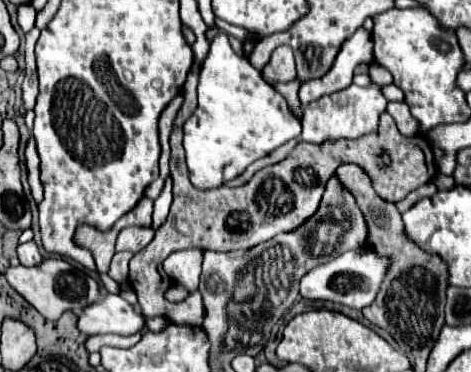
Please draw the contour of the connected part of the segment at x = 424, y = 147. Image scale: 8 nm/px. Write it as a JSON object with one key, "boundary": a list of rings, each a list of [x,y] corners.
{"boundary":[[[187,78],[185,88],[183,88],[183,96],[185,102],[177,114],[175,120],[175,128],[171,132],[171,178],[173,178],[173,204],[171,204],[171,212],[167,216],[167,220],[161,224],[161,228],[157,230],[153,242],[137,252],[131,258],[129,264],[129,284],[133,286],[139,306],[143,310],[145,316],[165,317],[170,322],[178,325],[201,326],[204,316],[204,307],[202,297],[199,291],[191,293],[185,300],[177,303],[169,302],[165,298],[165,292],[169,288],[169,280],[167,276],[163,276],[159,272],[161,262],[177,252],[177,250],[185,250],[189,246],[199,246],[199,248],[209,248],[209,250],[221,250],[221,252],[229,252],[229,250],[249,250],[265,240],[271,240],[275,234],[281,232],[289,232],[295,230],[297,226],[301,226],[307,218],[311,218],[315,214],[315,210],[319,208],[323,190],[327,180],[331,178],[331,174],[337,170],[337,166],[345,164],[345,162],[353,162],[359,164],[373,180],[373,186],[377,190],[377,194],[387,200],[387,202],[399,202],[403,200],[409,192],[413,192],[415,188],[427,184],[429,180],[435,178],[435,160],[433,160],[433,152],[431,152],[431,144],[425,142],[421,136],[413,136],[413,138],[405,138],[399,134],[395,120],[385,112],[379,118],[379,128],[373,134],[365,134],[365,138],[355,138],[355,140],[337,140],[337,142],[323,142],[321,146],[317,144],[309,144],[309,142],[299,142],[293,152],[283,160],[277,162],[273,166],[267,166],[263,170],[259,170],[247,184],[237,186],[237,188],[215,188],[215,190],[199,190],[189,182],[189,174],[187,174],[187,166],[185,166],[185,152],[183,152],[183,124],[185,120],[195,112],[197,108],[197,78]]]}

